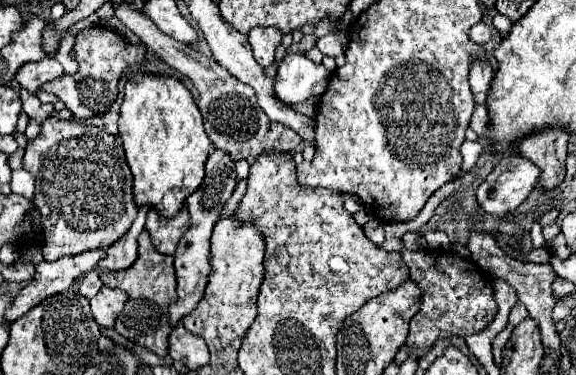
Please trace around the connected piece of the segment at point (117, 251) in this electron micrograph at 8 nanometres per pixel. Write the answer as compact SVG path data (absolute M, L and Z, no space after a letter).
M137 215L131 231L123 235L121 241L113 243L113 247L107 249L107 257L101 259L99 269L101 271L121 271L129 269L137 259L137 237L145 227L145 215Z

